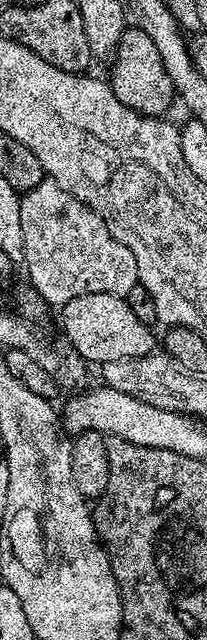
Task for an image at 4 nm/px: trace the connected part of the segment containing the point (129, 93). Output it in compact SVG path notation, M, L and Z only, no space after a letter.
M125 27L122 38L116 47L114 63L116 66L110 75L110 83L114 94L120 102L130 106L130 110L141 112L144 116L163 117L176 96L176 87L170 82L170 74L166 74L166 66L162 66L162 54L158 54L158 46L154 46L154 38L144 32L143 27Z

